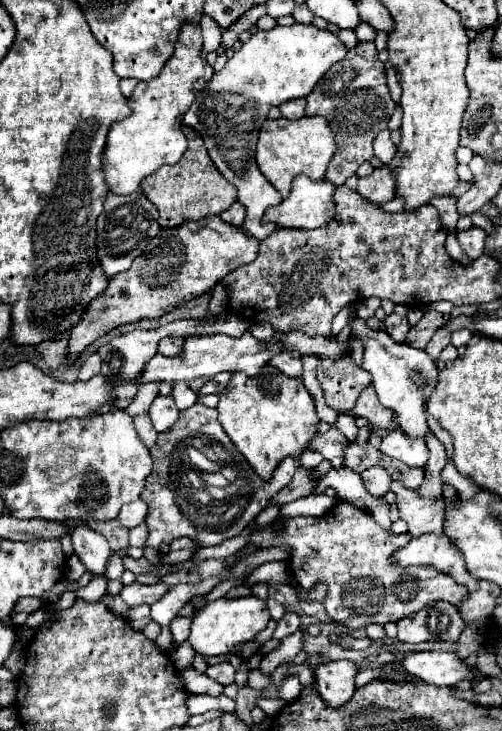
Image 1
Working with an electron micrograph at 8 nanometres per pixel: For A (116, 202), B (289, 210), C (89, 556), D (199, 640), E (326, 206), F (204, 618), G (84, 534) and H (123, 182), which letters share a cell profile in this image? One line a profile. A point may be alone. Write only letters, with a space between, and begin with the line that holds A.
A
B E
C G
D F
H

